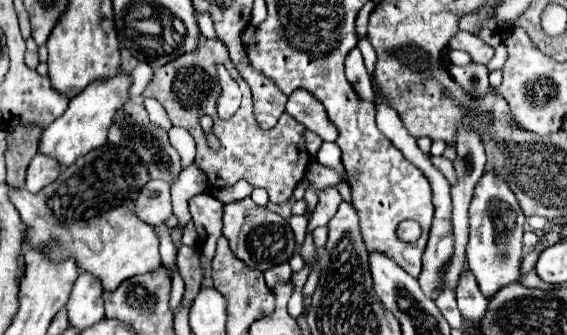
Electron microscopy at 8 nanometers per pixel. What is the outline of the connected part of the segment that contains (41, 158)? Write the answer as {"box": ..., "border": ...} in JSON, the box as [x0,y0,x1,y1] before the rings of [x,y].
{"box":[25,152,59,192],"border":[[[37,152],[27,168],[25,188],[29,192],[39,192],[59,176],[59,162],[53,156]]]}

